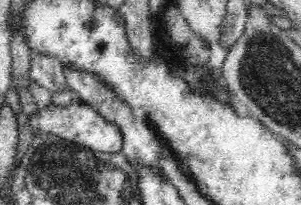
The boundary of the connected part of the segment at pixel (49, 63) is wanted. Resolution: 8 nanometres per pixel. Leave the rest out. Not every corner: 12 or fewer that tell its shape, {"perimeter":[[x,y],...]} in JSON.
{"perimeter":[[33,55],[30,76],[52,93],[67,93],[74,104],[80,94],[66,82],[60,62]]}

